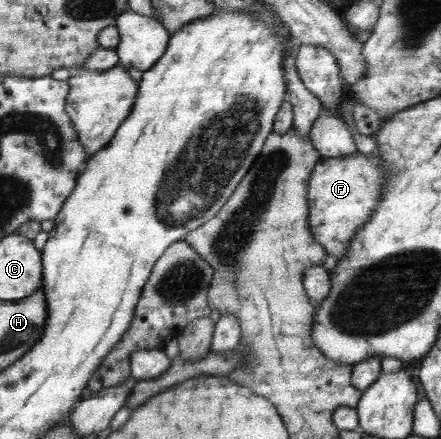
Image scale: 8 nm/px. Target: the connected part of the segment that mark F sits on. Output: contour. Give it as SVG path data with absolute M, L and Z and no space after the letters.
M377 151L370 154L354 152L344 157L319 158L308 175L307 203L309 231L328 255L340 259L347 251L348 243L368 221L374 211L380 189L384 183L384 168Z

